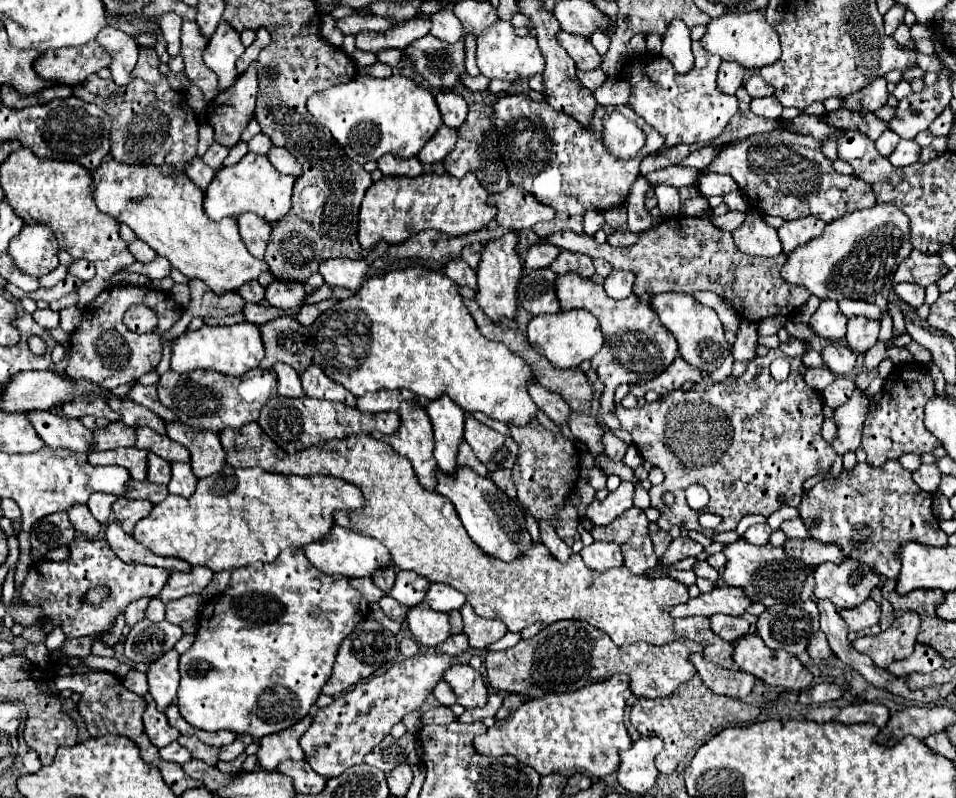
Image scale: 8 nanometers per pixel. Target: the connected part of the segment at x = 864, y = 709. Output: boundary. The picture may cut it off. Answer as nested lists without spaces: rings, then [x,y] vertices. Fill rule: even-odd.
[[[862,702],[862,704],[850,704],[838,712],[834,720],[844,724],[856,724],[856,722],[872,722],[878,728],[884,728],[890,718],[890,712],[882,704],[874,702]]]

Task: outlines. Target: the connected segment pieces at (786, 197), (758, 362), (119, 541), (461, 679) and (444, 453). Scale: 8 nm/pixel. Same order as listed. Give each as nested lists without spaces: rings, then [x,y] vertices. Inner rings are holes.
[[[774,130],[768,134],[754,134],[742,140],[732,140],[730,144],[718,148],[716,158],[710,162],[710,166],[704,172],[716,172],[716,174],[728,174],[736,180],[736,184],[746,192],[750,198],[750,206],[762,214],[768,216],[780,216],[782,220],[796,220],[802,216],[818,216],[826,224],[842,218],[844,214],[850,214],[854,210],[872,208],[876,204],[876,198],[872,194],[872,188],[864,184],[860,178],[838,174],[832,168],[832,160],[828,160],[822,154],[822,148],[816,146],[816,138],[794,134],[788,130]]]
[[[756,356],[748,370],[738,378],[726,378],[722,382],[714,382],[708,376],[704,376],[698,384],[694,384],[692,390],[674,390],[666,396],[662,396],[656,402],[646,402],[644,406],[636,406],[632,410],[626,410],[624,406],[616,404],[614,416],[620,420],[620,428],[628,430],[634,438],[634,446],[638,448],[640,456],[650,462],[652,466],[660,468],[666,476],[666,480],[660,486],[650,488],[652,506],[662,512],[658,524],[662,530],[670,530],[670,526],[678,526],[684,522],[688,530],[702,532],[704,536],[712,538],[716,532],[734,530],[736,524],[746,514],[760,514],[768,518],[780,508],[780,496],[784,496],[786,506],[798,506],[802,498],[802,486],[808,478],[830,470],[836,452],[832,446],[822,438],[822,396],[820,392],[806,386],[802,372],[800,372],[800,358],[788,358],[792,364],[792,372],[788,380],[776,382],[768,370],[772,360],[764,360]],[[690,484],[702,484],[710,492],[710,502],[702,510],[692,510],[686,504],[684,490]],[[670,492],[674,494],[674,504],[664,504],[662,496]],[[702,512],[712,512],[722,518],[722,522],[716,528],[702,528],[698,524],[698,516]]]
[[[110,522],[106,526],[106,542],[110,548],[116,552],[118,558],[122,558],[128,564],[150,564],[150,566],[160,566],[164,570],[180,572],[180,570],[190,570],[190,564],[180,560],[180,558],[166,558],[166,556],[156,556],[152,554],[146,546],[136,542],[130,534],[126,534],[120,526],[120,522]]]
[[[456,664],[444,672],[444,680],[454,690],[458,704],[464,708],[484,706],[488,698],[488,688],[484,676],[470,664]]]
[[[446,394],[426,406],[434,426],[434,458],[438,468],[452,474],[456,468],[456,452],[464,434],[464,410]]]

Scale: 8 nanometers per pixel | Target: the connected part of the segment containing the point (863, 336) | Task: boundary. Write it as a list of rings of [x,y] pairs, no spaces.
[[[850,318],[846,332],[848,346],[856,354],[868,352],[878,340],[878,330],[880,330],[880,322],[872,322],[868,318]]]

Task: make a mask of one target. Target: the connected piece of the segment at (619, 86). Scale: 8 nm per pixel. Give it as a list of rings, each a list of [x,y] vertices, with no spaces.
[[[608,78],[600,88],[596,88],[594,98],[602,106],[620,106],[628,104],[628,82],[620,78]]]

